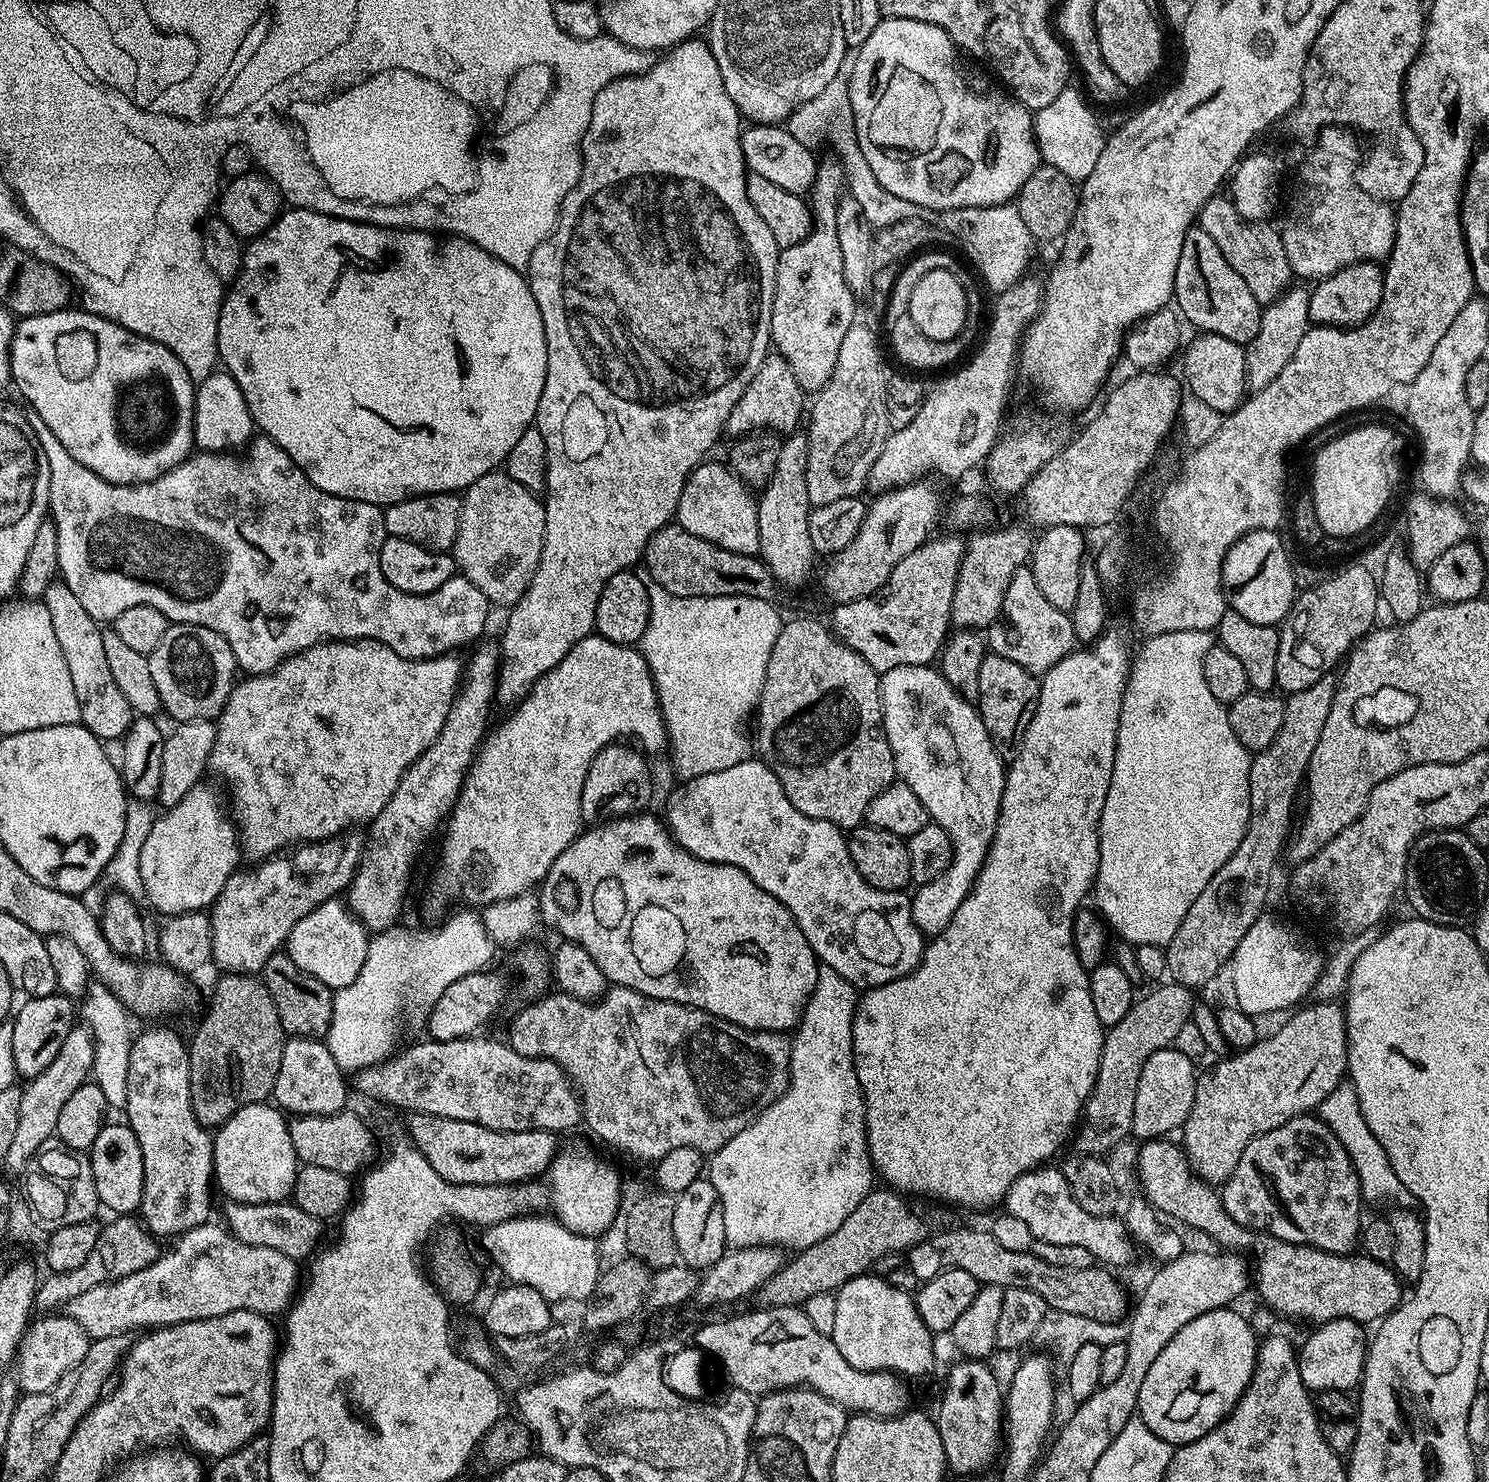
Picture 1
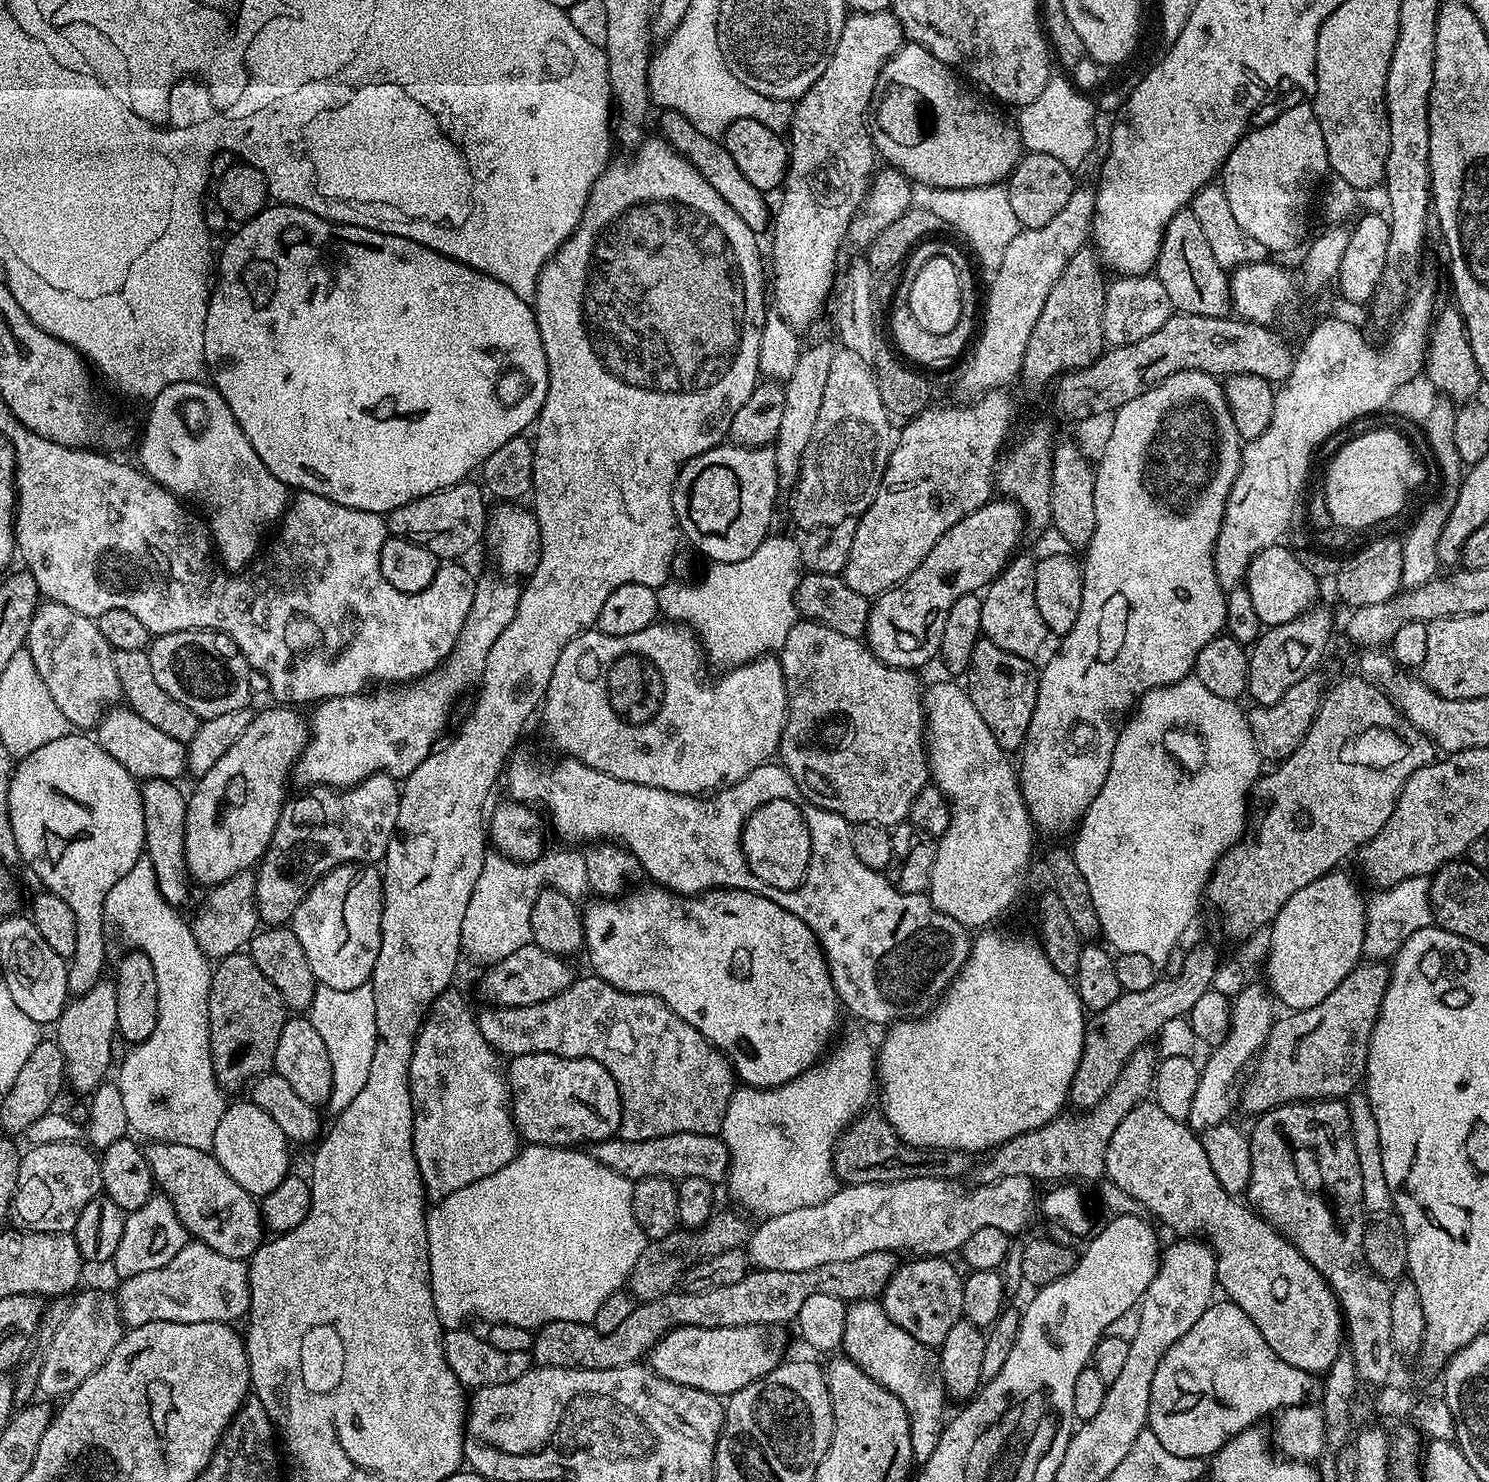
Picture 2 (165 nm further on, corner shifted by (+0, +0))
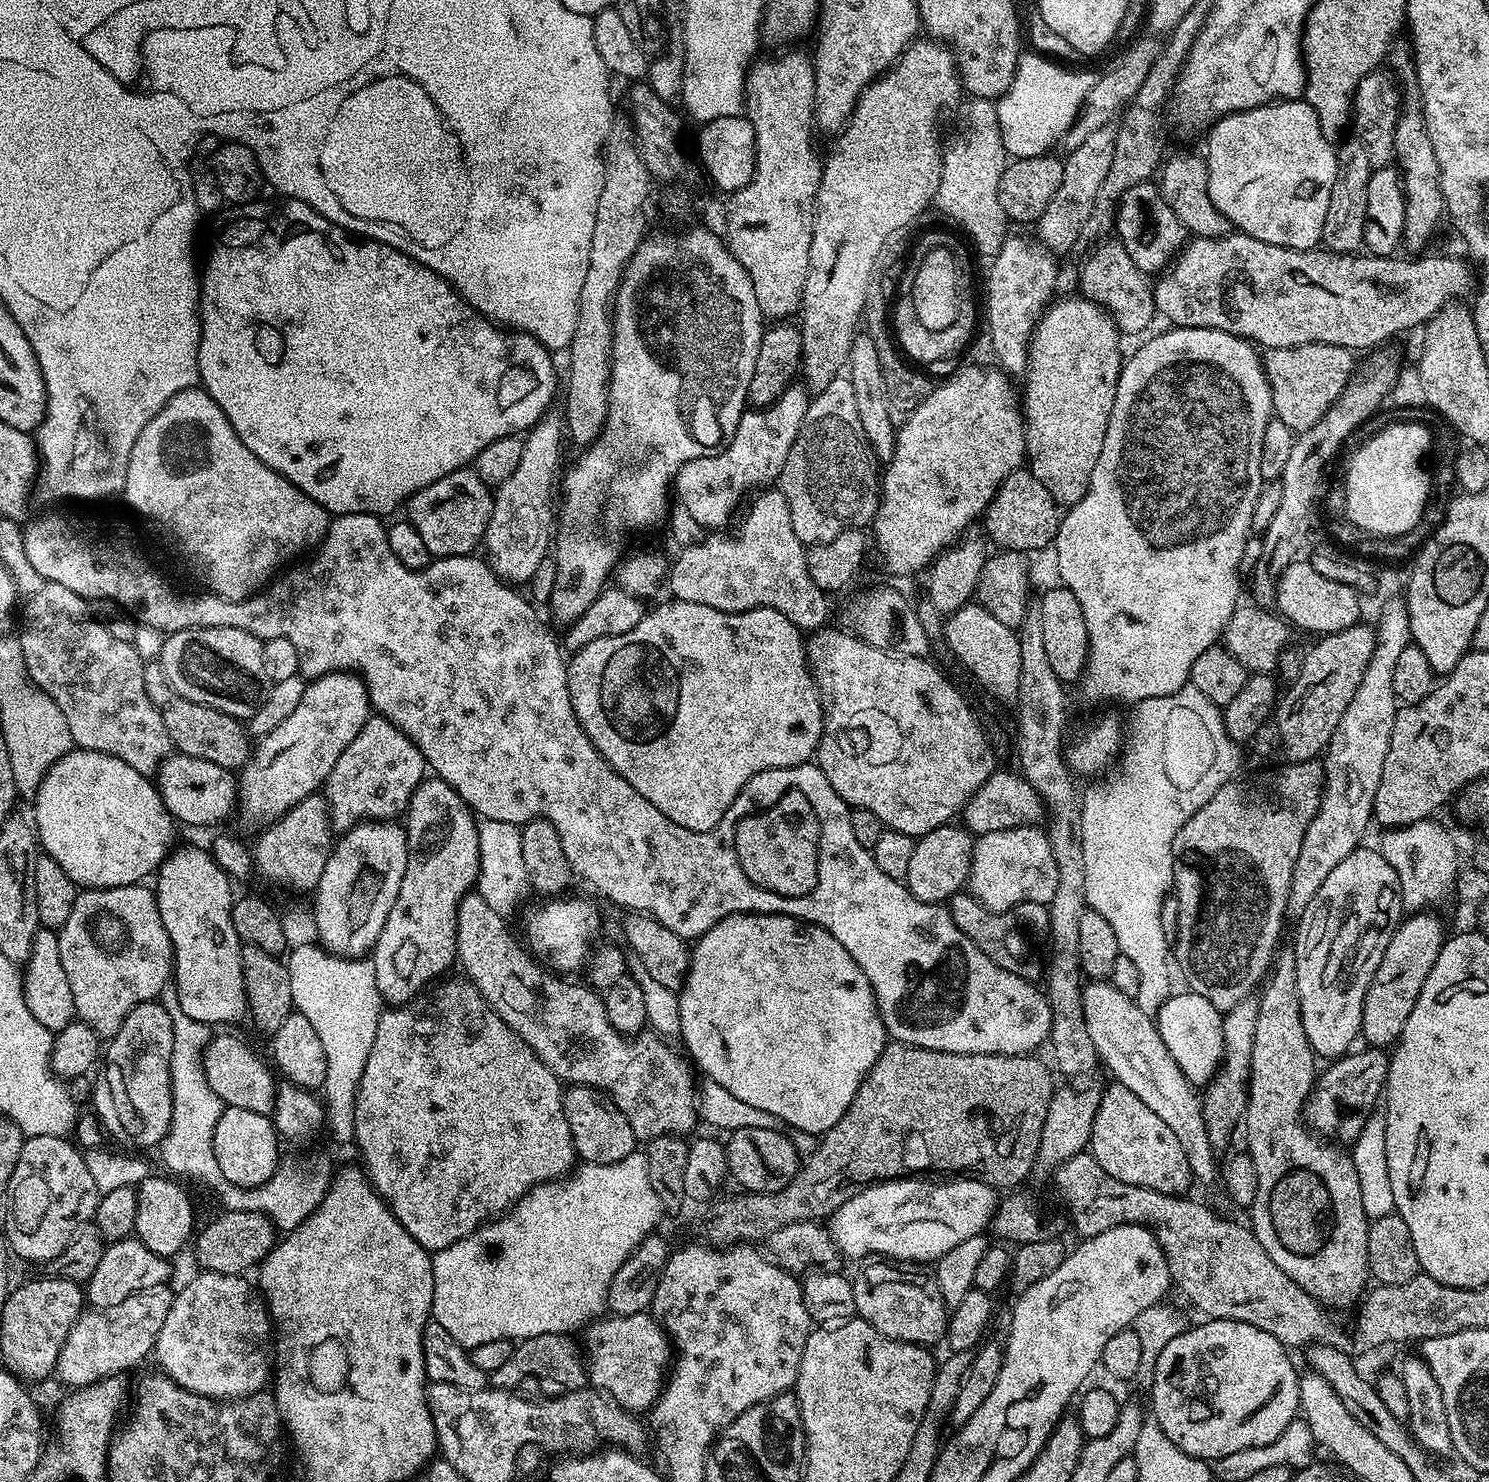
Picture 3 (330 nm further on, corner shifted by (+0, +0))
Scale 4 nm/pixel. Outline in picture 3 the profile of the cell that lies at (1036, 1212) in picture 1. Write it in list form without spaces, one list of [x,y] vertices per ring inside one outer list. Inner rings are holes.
[[[901,1178],[885,1180],[879,1184],[871,1184],[854,1198],[847,1200],[838,1210],[827,1217],[826,1227],[832,1235],[832,1241],[840,1251],[841,1257],[864,1256],[860,1258],[891,1258],[896,1262],[915,1262],[927,1265],[946,1254],[946,1250],[954,1250],[958,1242],[966,1242],[966,1238],[981,1235],[991,1225],[992,1215],[998,1203],[997,1189],[977,1180],[961,1180],[948,1178],[943,1182],[933,1182],[928,1178]]]

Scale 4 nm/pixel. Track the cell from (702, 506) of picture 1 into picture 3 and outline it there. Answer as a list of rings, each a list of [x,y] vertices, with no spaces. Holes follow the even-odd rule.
[[[793,382],[780,397],[772,403],[769,408],[752,408],[745,410],[740,416],[738,430],[734,434],[732,441],[721,448],[718,454],[707,456],[706,458],[694,458],[686,462],[679,470],[674,481],[674,496],[694,518],[704,530],[724,530],[727,529],[728,519],[736,512],[736,507],[740,503],[745,503],[744,495],[751,488],[759,489],[761,486],[768,486],[771,482],[779,481],[780,471],[790,454],[790,446],[794,446],[794,438],[798,438],[798,430],[806,418],[806,410],[810,393],[803,383]]]

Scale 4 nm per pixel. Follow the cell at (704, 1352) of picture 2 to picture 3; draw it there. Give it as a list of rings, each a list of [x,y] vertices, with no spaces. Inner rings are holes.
[[[639,1312],[629,1316],[609,1315],[597,1319],[583,1329],[582,1352],[586,1357],[586,1380],[593,1389],[599,1390],[616,1404],[623,1406],[633,1414],[647,1413],[660,1397],[665,1386],[670,1365],[674,1359],[672,1341],[664,1325],[648,1312]]]

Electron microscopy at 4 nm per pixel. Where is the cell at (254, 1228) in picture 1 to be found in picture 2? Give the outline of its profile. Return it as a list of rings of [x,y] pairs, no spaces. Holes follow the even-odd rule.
[[[153,1141],[145,1147],[145,1157],[150,1162],[155,1185],[169,1196],[179,1220],[193,1239],[228,1258],[251,1259],[266,1236],[259,1203],[230,1178],[212,1152],[181,1143]]]

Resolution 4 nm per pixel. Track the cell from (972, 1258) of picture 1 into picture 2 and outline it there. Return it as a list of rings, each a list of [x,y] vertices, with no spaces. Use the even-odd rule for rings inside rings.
[[[875,1251],[862,1254],[862,1258],[850,1258],[846,1262],[826,1262],[826,1266],[814,1266],[814,1270],[750,1270],[742,1278],[742,1282],[734,1282],[734,1286],[718,1286],[708,1288],[704,1292],[673,1290],[657,1300],[646,1300],[637,1303],[634,1314],[625,1318],[618,1330],[610,1330],[610,1334],[602,1334],[591,1323],[582,1322],[550,1322],[544,1324],[532,1337],[530,1353],[537,1365],[545,1368],[585,1368],[586,1370],[614,1370],[622,1366],[641,1363],[651,1353],[653,1346],[665,1336],[671,1328],[682,1326],[698,1326],[699,1328],[737,1328],[759,1324],[784,1324],[795,1321],[798,1310],[802,1310],[802,1302],[813,1294],[830,1294],[845,1302],[855,1302],[865,1298],[876,1298],[884,1291],[897,1267],[898,1258],[895,1253]]]

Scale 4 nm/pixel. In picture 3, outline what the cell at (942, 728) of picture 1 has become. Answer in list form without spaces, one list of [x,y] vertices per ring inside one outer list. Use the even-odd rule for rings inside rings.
[[[1025,826],[1011,828],[1005,832],[991,832],[975,841],[972,849],[972,869],[966,888],[989,912],[1011,912],[1020,904],[1029,902],[1051,905],[1054,892],[1058,890],[1058,878],[1058,862],[1052,857],[1047,831],[1040,826]]]

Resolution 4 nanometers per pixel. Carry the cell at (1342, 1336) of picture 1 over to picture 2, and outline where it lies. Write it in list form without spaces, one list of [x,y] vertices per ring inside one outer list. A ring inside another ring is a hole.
[[[1213,1302],[1208,1305],[1208,1309],[1202,1314],[1202,1318],[1198,1318],[1198,1322],[1194,1322],[1194,1326],[1190,1326],[1190,1330],[1186,1330],[1186,1334],[1182,1334],[1182,1338],[1178,1338],[1178,1342],[1174,1342],[1174,1346],[1170,1346],[1170,1350],[1166,1350],[1166,1354],[1162,1358],[1162,1362],[1158,1362],[1158,1371],[1154,1374],[1154,1386],[1150,1386],[1150,1410],[1148,1411],[1147,1431],[1154,1434],[1154,1438],[1158,1438],[1158,1442],[1162,1442],[1162,1446],[1166,1446],[1166,1450],[1170,1450],[1170,1454],[1178,1454],[1182,1458],[1211,1458],[1222,1445],[1231,1438],[1236,1436],[1242,1430],[1259,1425],[1263,1416],[1279,1413],[1285,1408],[1294,1407],[1296,1404],[1306,1404],[1313,1399],[1315,1392],[1318,1392],[1318,1380],[1313,1373],[1303,1372],[1294,1366],[1290,1366],[1290,1362],[1282,1362],[1282,1358],[1278,1358],[1278,1354],[1274,1354],[1274,1350],[1270,1350],[1270,1346],[1266,1346],[1266,1338],[1262,1338],[1262,1334],[1258,1330],[1258,1326],[1254,1326],[1254,1322],[1250,1322],[1250,1318],[1236,1304],[1231,1302]]]

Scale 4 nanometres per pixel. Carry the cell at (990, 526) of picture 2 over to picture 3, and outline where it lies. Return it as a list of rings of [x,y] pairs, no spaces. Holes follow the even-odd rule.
[[[1027,467],[1014,470],[1004,479],[996,492],[996,496],[988,504],[988,511],[982,517],[982,525],[988,531],[987,539],[997,549],[1018,550],[1025,554],[1033,554],[1039,548],[1044,548],[1056,539],[1056,532],[1060,528],[1062,519],[1061,509],[1056,500],[1050,498],[1050,490],[1034,478],[1034,474]]]

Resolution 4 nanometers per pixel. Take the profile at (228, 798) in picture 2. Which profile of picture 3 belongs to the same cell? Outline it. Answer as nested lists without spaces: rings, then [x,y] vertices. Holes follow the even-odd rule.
[[[331,672],[328,676],[315,677],[305,683],[302,702],[294,709],[290,718],[285,718],[270,734],[259,737],[251,749],[248,763],[238,772],[238,816],[248,824],[267,826],[282,818],[298,802],[307,796],[319,793],[328,781],[330,770],[334,770],[334,762],[342,755],[342,750],[358,738],[358,730],[368,721],[370,701],[368,688],[359,676],[350,672]]]

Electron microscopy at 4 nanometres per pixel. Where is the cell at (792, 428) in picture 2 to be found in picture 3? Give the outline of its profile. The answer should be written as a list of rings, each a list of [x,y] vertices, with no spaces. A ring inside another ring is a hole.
[[[917,38],[888,71],[864,89],[852,116],[833,139],[837,140],[832,144],[832,153],[823,157],[820,185],[816,191],[816,217],[810,238],[810,270],[806,274],[798,313],[804,355],[802,380],[809,393],[826,390],[826,386],[845,371],[852,340],[858,335],[858,325],[864,315],[866,294],[874,282],[872,271],[876,268],[880,251],[895,232],[918,219],[928,204],[930,208],[935,201],[942,159],[936,116],[940,108],[954,107],[959,96],[962,96],[962,85],[952,49],[938,40]]]

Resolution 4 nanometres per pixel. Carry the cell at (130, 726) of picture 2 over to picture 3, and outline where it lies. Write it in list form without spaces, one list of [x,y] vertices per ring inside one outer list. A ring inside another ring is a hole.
[[[165,756],[154,773],[154,783],[160,789],[166,810],[181,825],[208,828],[220,824],[231,812],[233,815],[238,804],[237,777],[229,769],[218,766],[218,762],[206,762],[202,758]]]

